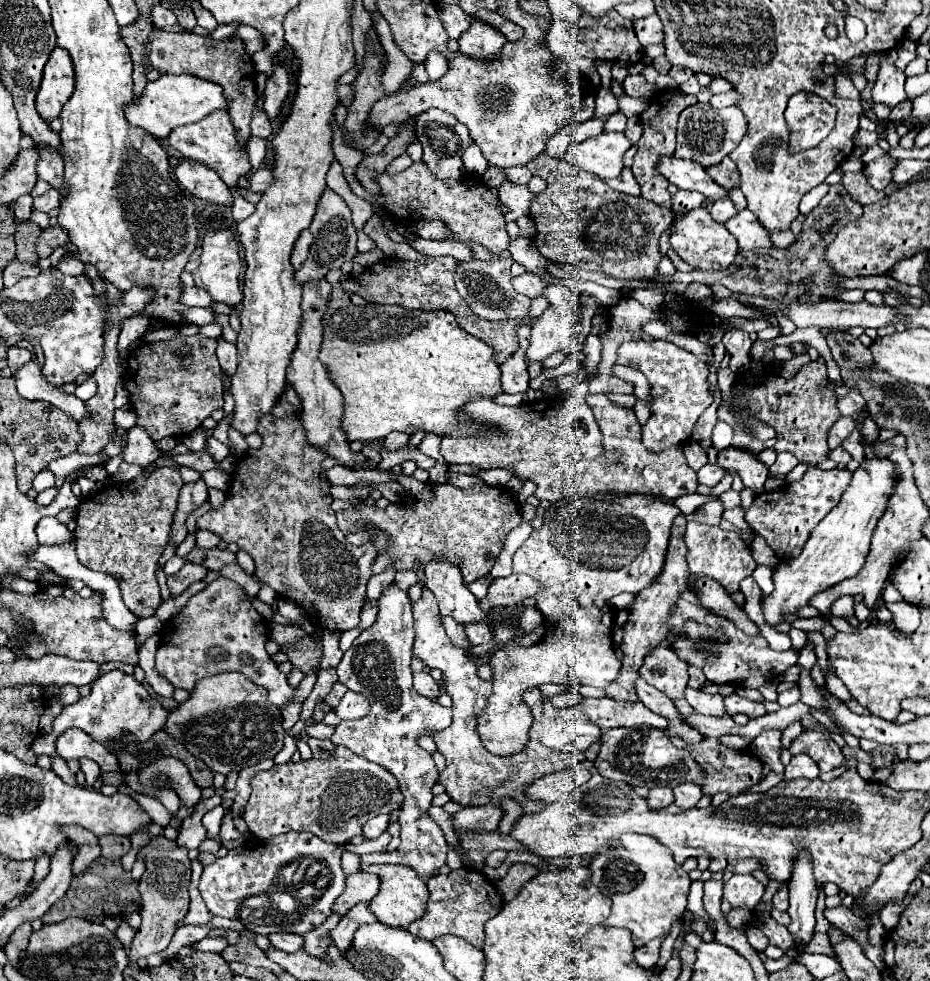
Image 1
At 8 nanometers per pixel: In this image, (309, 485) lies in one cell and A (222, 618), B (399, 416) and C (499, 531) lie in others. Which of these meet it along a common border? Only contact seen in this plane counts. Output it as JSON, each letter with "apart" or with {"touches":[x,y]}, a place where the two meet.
{"A":"apart","B":"apart","C":{"touches":[372,564]}}

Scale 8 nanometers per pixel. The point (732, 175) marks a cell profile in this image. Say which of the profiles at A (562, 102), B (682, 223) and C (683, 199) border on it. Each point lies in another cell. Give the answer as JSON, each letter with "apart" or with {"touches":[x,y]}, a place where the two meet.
{"A":"apart","B":"apart","C":"apart"}

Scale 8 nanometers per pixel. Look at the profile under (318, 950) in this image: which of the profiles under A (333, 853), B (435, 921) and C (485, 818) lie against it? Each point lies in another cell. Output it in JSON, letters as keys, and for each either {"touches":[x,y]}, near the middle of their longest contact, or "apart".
{"A":{"touches":[318,926]},"B":"apart","C":"apart"}

